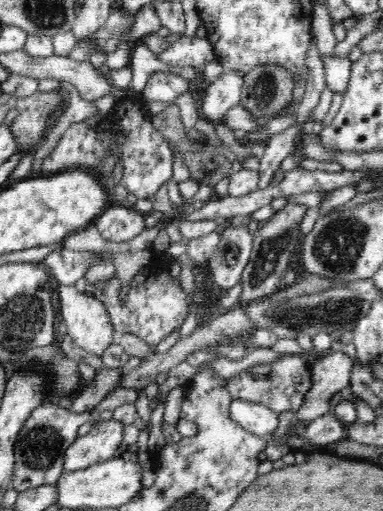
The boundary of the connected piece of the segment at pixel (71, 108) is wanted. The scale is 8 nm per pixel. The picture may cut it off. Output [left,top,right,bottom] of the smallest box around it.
[30,84,99,172]

